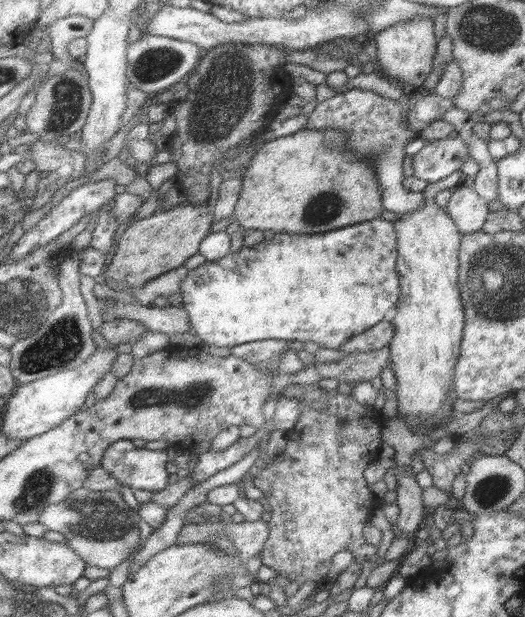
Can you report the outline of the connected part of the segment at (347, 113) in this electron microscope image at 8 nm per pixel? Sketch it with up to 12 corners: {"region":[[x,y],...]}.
{"region":[[350,88],[318,103],[303,129],[342,129],[374,163],[386,210],[424,206],[408,189],[409,103]]}

